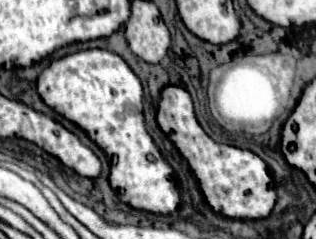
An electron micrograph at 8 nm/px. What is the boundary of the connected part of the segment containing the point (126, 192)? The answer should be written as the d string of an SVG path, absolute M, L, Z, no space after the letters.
M86 49L54 59L38 77L38 95L104 149L112 161L110 185L120 201L134 209L162 215L178 209L180 189L174 181L174 171L144 125L142 83L120 55L108 49Z

